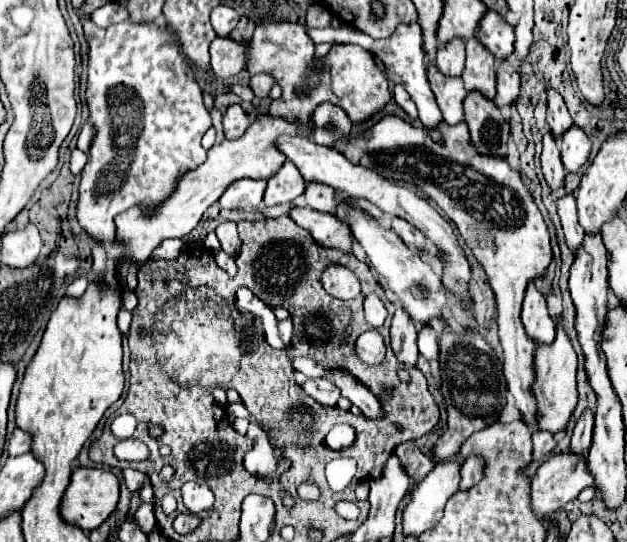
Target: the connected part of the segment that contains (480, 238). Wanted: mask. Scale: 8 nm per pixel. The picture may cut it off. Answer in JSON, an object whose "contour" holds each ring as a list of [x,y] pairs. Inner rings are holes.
{"contour":[[[384,115],[364,135],[356,139],[336,139],[332,147],[348,155],[352,163],[368,167],[384,179],[392,179],[396,183],[404,181],[424,189],[424,195],[428,195],[456,223],[496,293],[496,321],[504,349],[504,377],[514,399],[514,407],[520,411],[526,425],[536,425],[538,405],[532,393],[536,379],[536,343],[532,343],[524,331],[520,309],[528,283],[538,275],[544,275],[544,269],[552,261],[548,229],[532,195],[524,189],[520,173],[512,169],[504,157],[480,155],[470,141],[464,121],[456,125],[440,123],[438,131],[442,135],[442,143],[434,141],[430,131],[424,127],[414,127],[396,115]]]}

